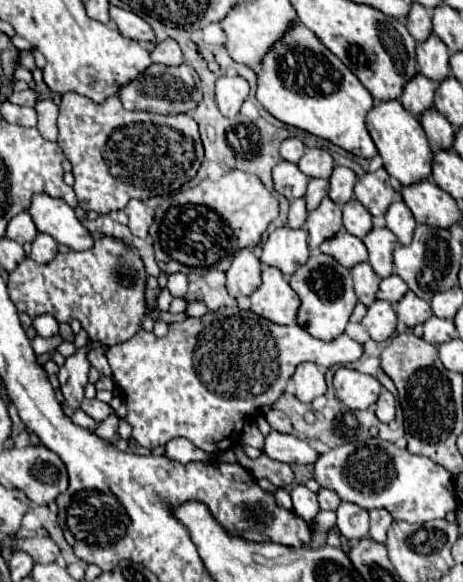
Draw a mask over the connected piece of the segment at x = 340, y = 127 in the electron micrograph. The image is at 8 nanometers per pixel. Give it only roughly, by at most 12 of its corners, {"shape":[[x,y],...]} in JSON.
{"shape":[[304,24],[262,58],[276,120],[378,154],[370,92]]}

